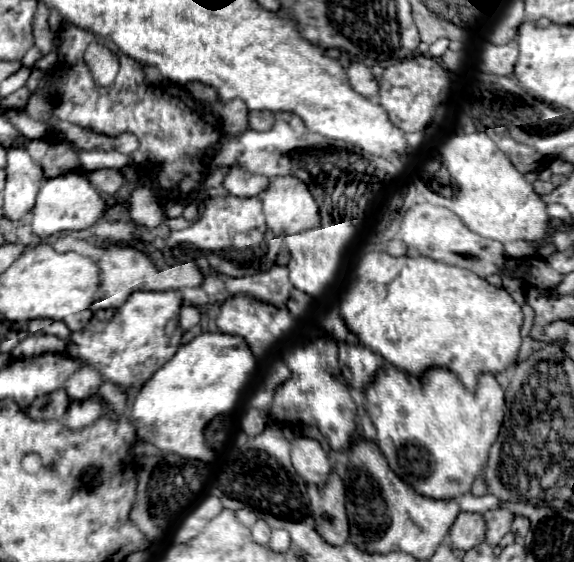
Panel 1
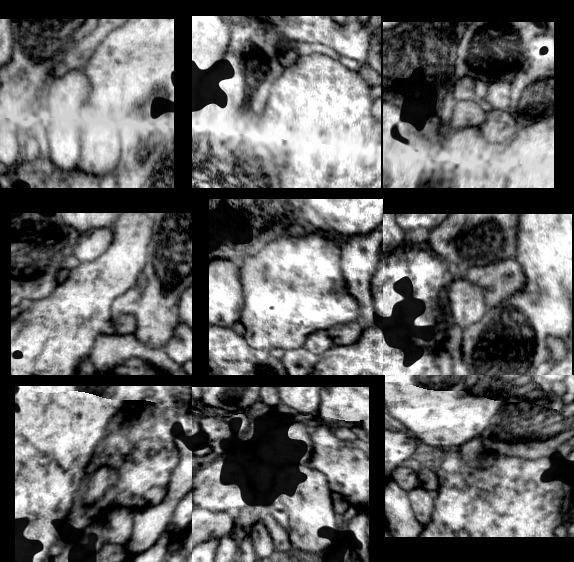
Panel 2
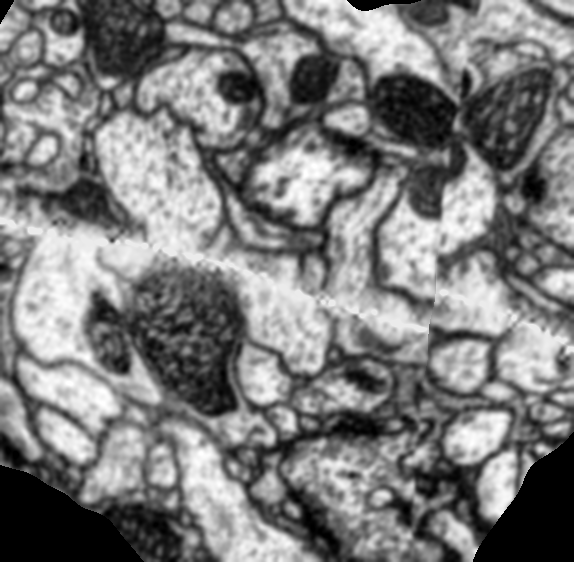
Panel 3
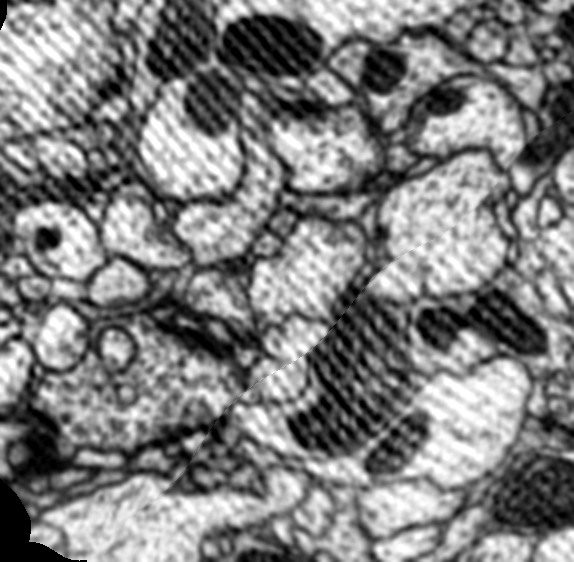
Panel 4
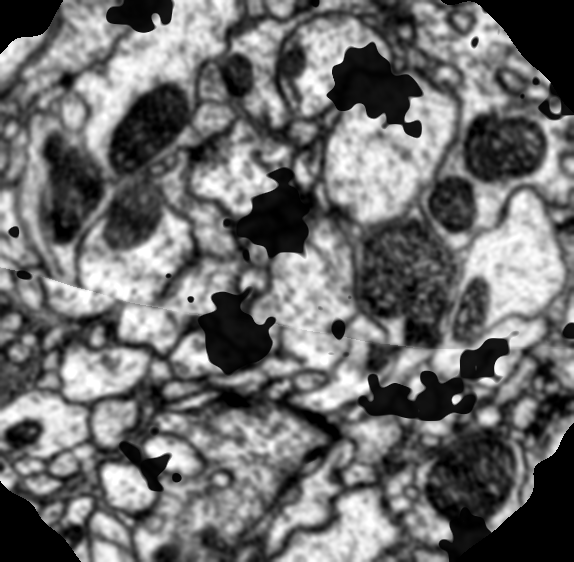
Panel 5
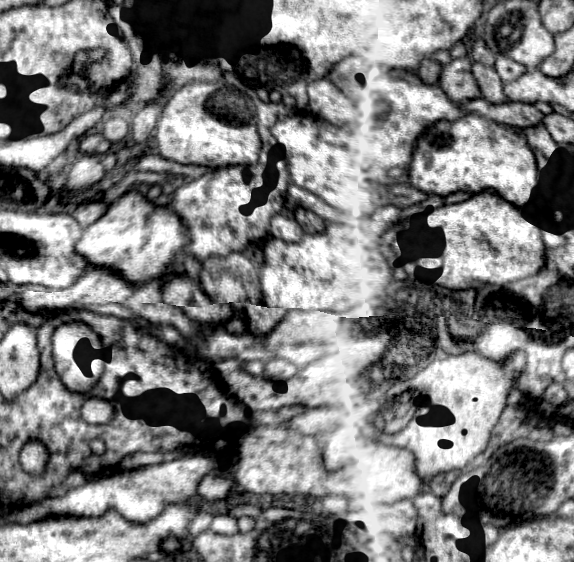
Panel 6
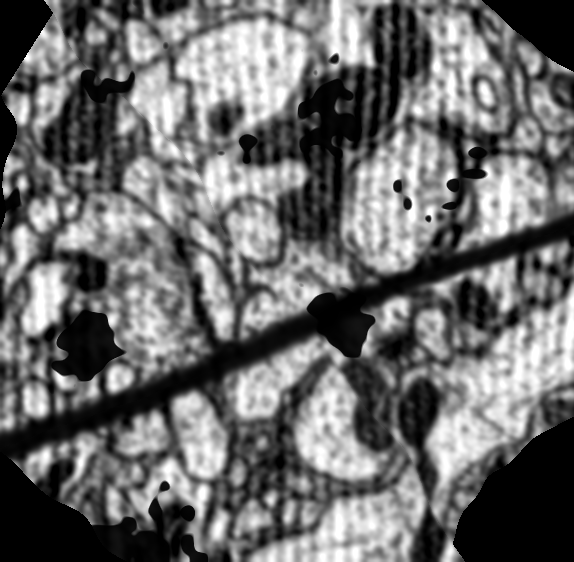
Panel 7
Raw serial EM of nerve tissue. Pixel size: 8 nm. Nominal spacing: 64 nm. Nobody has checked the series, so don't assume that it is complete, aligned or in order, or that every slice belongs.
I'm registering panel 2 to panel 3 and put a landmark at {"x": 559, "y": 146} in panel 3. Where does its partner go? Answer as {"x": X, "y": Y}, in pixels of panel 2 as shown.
{"x": 524, "y": 470}

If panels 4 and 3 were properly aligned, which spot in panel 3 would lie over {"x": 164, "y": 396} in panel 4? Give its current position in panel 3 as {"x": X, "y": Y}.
{"x": 345, "y": 486}

